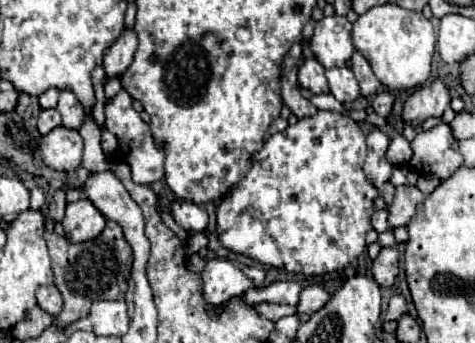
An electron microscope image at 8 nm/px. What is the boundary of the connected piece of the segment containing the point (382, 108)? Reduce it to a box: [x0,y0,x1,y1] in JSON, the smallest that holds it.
[372,92,394,118]

